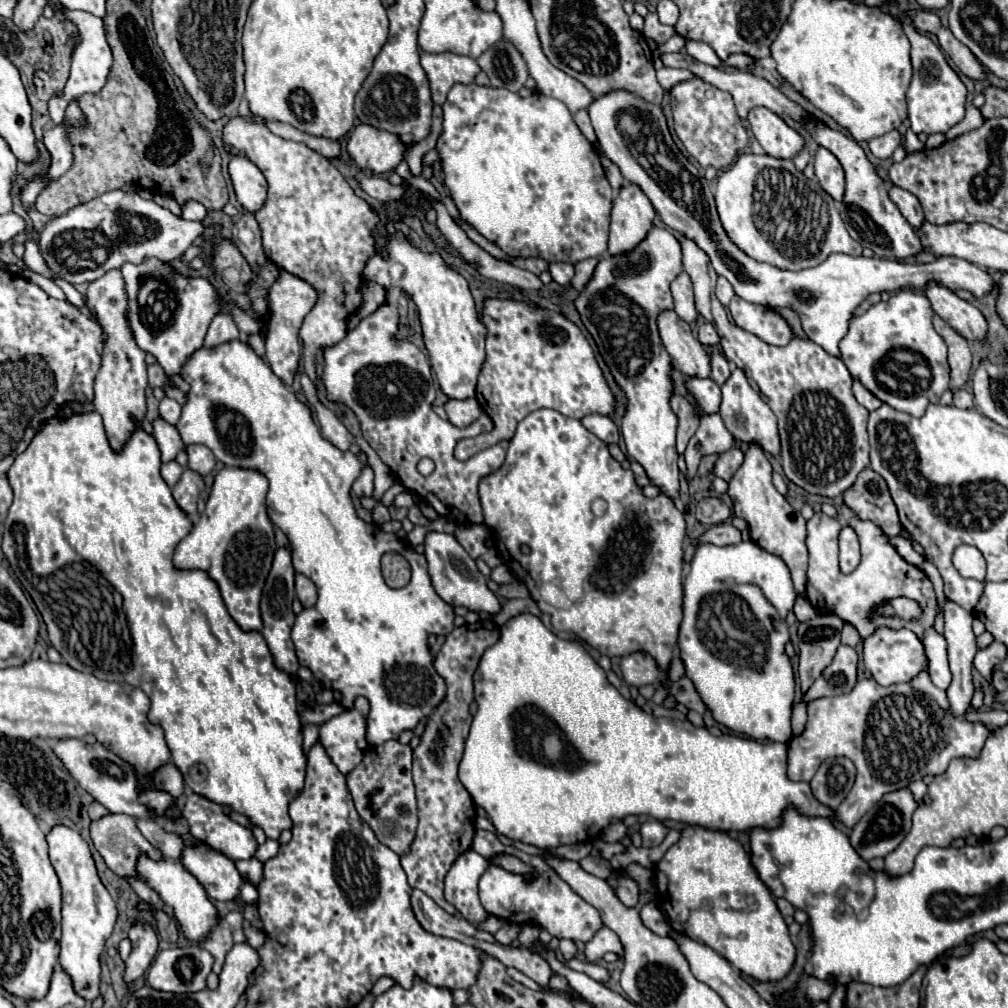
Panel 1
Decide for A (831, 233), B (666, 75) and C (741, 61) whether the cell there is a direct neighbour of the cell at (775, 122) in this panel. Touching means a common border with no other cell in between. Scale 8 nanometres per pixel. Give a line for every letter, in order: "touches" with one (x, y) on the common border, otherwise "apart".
A: touches (776, 157)
B: apart
C: apart

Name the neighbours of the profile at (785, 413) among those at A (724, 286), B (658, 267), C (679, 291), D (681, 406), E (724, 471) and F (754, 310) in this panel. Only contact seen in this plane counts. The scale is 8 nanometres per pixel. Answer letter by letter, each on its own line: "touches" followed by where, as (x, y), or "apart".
A: touches (716, 295)
B: touches (681, 255)
C: touches (693, 293)
D: apart
E: apart
F: touches (754, 333)

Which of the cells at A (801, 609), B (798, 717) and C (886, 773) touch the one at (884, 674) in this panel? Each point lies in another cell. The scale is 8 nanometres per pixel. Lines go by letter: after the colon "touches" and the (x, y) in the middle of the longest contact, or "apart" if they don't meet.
A: apart
B: apart
C: touches (895, 685)

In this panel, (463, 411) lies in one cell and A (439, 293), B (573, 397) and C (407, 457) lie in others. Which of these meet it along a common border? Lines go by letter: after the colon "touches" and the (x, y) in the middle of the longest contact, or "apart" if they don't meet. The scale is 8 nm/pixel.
A: touches (461, 399)
B: touches (479, 404)
C: touches (463, 427)

